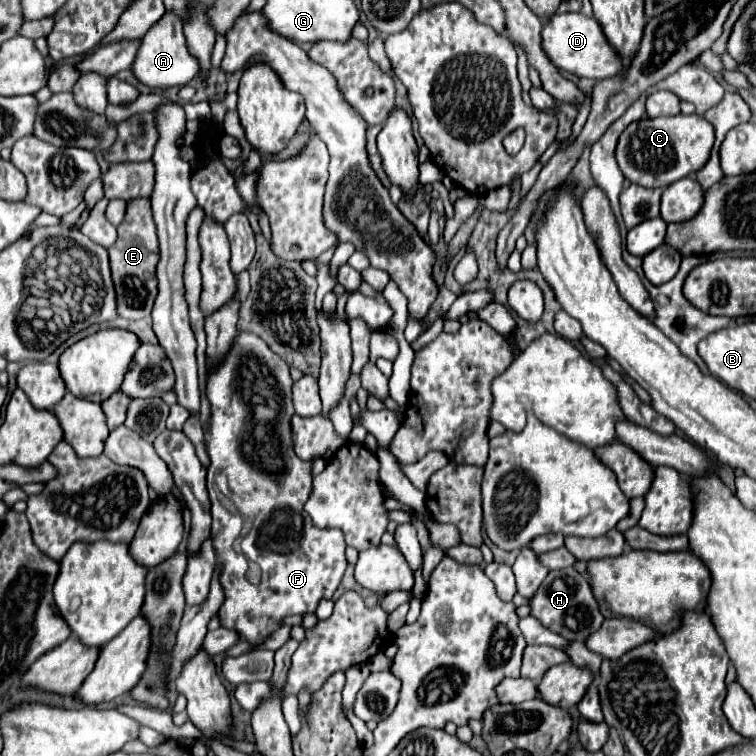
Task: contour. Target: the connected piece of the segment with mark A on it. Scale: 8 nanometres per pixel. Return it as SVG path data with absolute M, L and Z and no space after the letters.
M165 14L161 18L161 24L157 24L157 28L153 28L153 32L147 32L145 40L141 42L141 46L137 50L135 62L131 66L133 76L141 84L149 86L151 90L159 90L159 92L173 88L173 86L189 84L189 80L193 80L199 74L199 70L201 70L199 60L195 56L191 56L187 50L181 20L177 16L169 16L169 14Z

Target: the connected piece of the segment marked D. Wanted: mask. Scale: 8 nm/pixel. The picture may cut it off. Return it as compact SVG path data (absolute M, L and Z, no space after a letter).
M581 12L555 14L553 18L549 18L545 22L541 38L543 38L543 42L541 42L543 52L549 56L549 60L557 68L561 68L565 72L571 72L575 76L603 80L603 78L617 76L617 72L621 70L621 60L619 60L617 52L613 52L613 48L607 44L605 34L601 32L597 20L589 18Z

